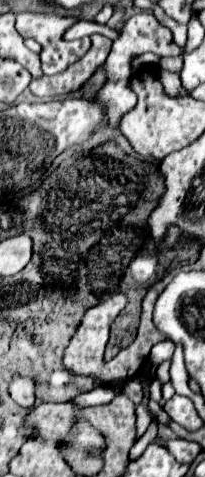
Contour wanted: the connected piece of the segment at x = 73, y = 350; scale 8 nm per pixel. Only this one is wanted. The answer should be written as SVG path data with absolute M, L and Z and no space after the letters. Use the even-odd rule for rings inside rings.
M165 279L163 283L155 283L155 285L149 289L149 293L147 293L145 299L143 299L143 311L141 311L141 323L139 323L137 339L135 339L129 347L125 347L125 349L129 349L129 353L119 353L119 355L117 355L115 359L111 359L111 361L105 361L105 359L103 359L105 345L107 345L107 341L109 341L109 327L111 327L113 319L119 315L119 311L125 307L127 297L125 297L123 293L117 293L117 295L111 295L107 301L101 301L99 305L91 307L89 311L85 311L85 315L83 315L83 319L81 319L81 323L79 323L75 335L71 337L71 341L69 341L69 345L67 345L65 353L63 353L63 365L67 367L67 371L77 373L77 375L91 377L91 379L95 379L95 381L101 381L103 385L107 385L109 381L113 383L113 381L129 381L129 379L135 379L135 377L139 375L141 367L145 365L151 347L153 347L155 343L167 339L167 337L153 325L153 321L151 321L151 315L153 315L153 309L155 309L155 301L157 301L157 297L161 295L161 291L165 289L167 281L169 281L169 279Z

